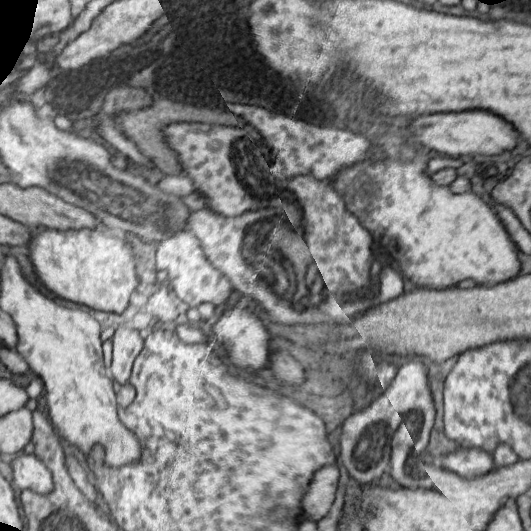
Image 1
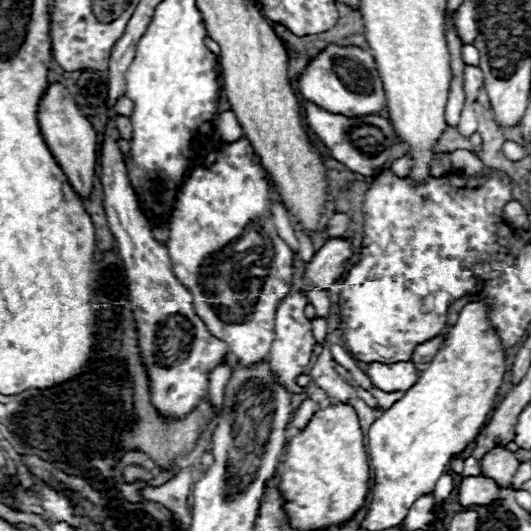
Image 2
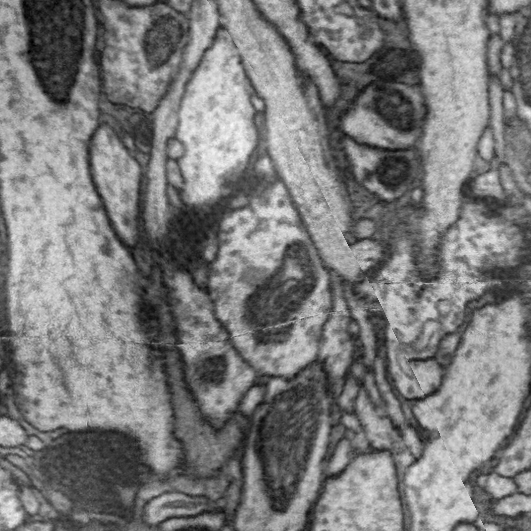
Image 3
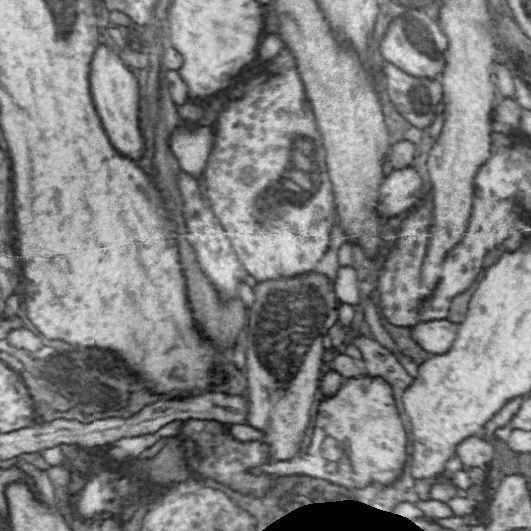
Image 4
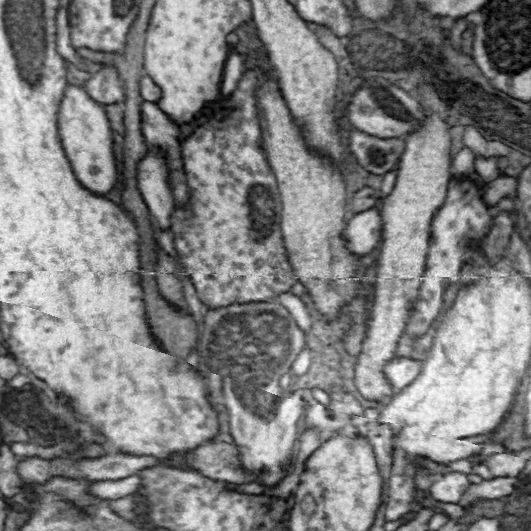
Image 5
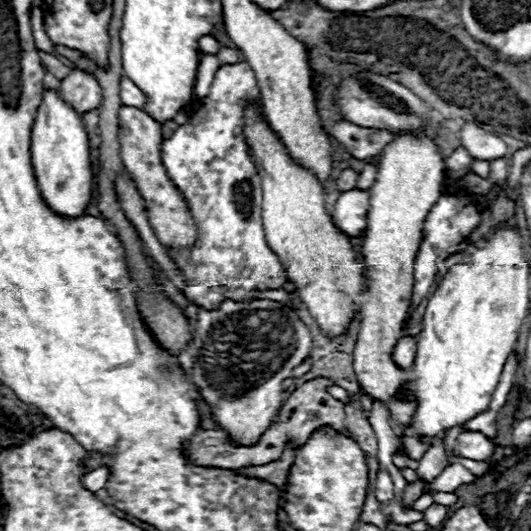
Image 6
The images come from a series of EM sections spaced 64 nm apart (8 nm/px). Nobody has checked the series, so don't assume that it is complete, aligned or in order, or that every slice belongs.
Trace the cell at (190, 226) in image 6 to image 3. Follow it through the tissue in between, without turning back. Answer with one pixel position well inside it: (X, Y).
(176, 179)

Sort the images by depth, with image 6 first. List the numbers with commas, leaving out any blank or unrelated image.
6, 5, 4, 3, 2, 1

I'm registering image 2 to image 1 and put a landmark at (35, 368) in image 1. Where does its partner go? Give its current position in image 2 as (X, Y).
(437, 476)

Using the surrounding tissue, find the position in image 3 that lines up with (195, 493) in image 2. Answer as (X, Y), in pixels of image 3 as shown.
(230, 522)

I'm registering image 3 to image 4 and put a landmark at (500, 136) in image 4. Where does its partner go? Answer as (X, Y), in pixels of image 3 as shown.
(475, 206)

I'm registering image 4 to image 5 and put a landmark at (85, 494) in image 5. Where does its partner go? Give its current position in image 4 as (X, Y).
(124, 450)

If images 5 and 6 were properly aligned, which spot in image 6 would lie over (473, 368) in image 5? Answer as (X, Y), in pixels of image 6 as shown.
(461, 344)

